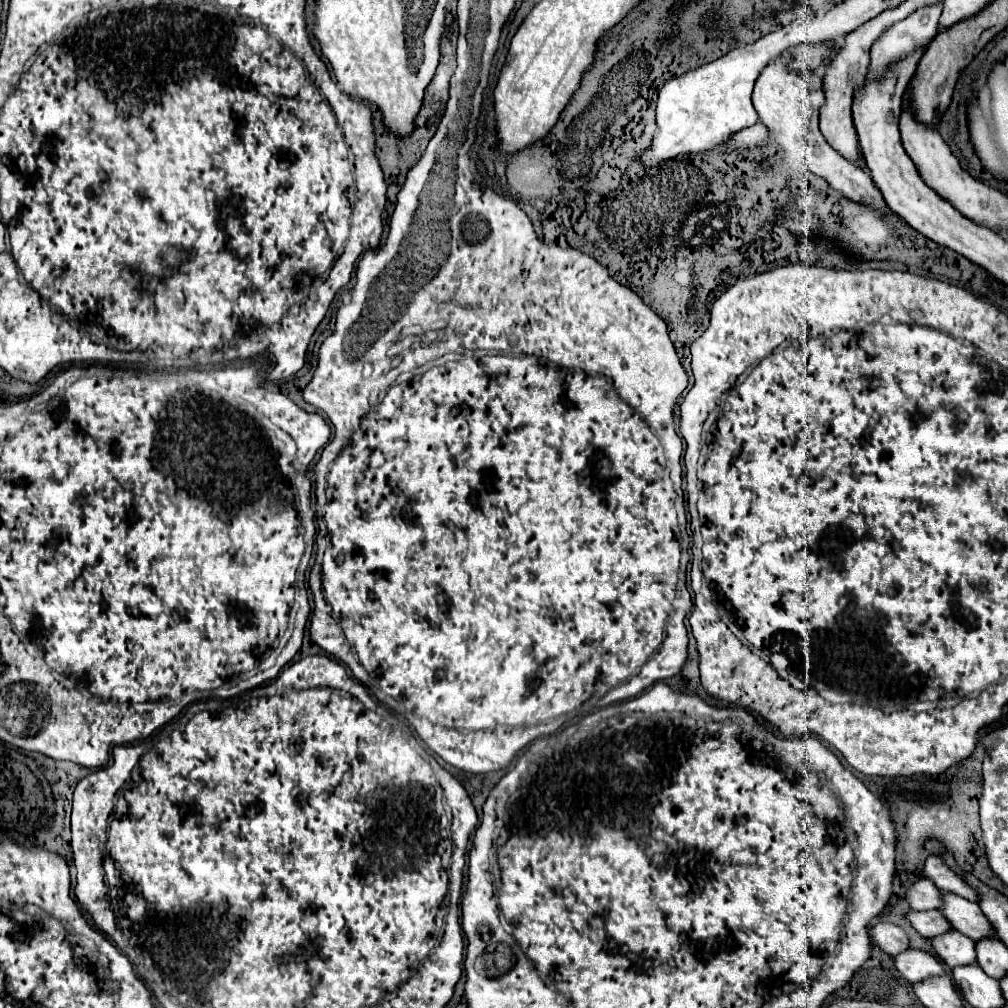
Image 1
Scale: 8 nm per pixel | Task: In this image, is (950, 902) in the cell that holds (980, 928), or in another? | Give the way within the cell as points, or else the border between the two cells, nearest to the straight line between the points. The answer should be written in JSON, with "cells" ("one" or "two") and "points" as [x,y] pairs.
{"cells":"one","points":[[965,914]]}

